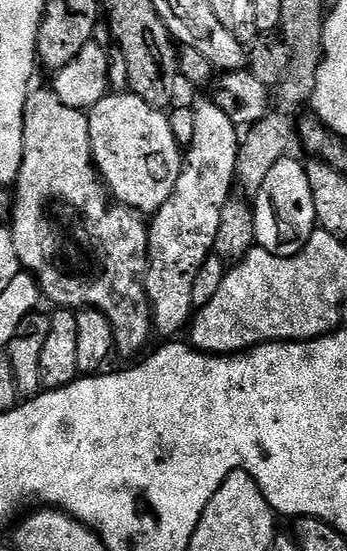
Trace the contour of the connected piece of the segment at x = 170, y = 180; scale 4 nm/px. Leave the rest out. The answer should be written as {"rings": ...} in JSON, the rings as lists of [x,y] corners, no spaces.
{"rings":[[[132,92],[106,94],[88,115],[93,165],[106,191],[130,210],[145,216],[156,214],[175,192],[183,161],[182,147],[171,132],[168,117]]]}

